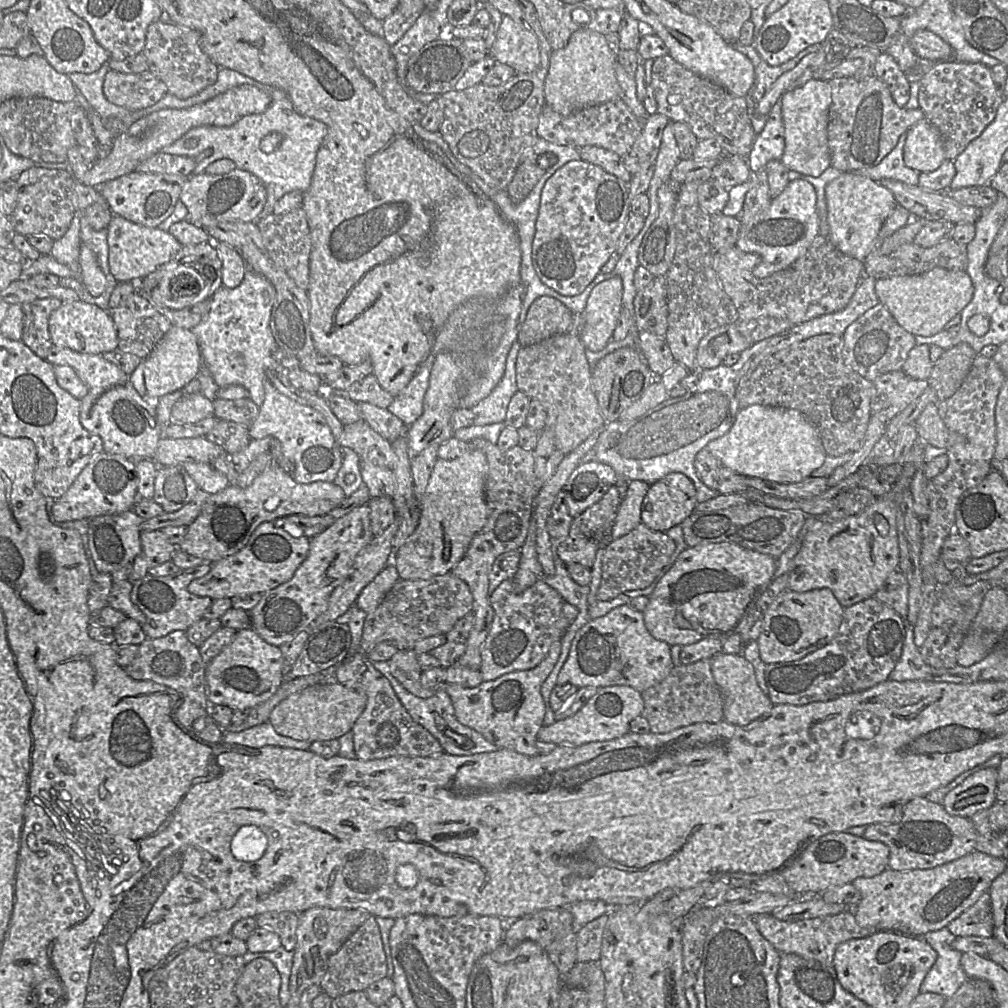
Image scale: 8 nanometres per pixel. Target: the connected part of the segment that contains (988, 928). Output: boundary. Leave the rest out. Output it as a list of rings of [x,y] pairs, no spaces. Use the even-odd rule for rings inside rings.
[[[986,892],[959,917],[947,925],[947,929],[956,937],[991,937],[994,922],[990,895]]]

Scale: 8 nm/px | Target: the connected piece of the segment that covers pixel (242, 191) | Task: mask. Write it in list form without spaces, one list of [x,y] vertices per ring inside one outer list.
[[[238,168],[220,175],[192,174],[186,178],[179,197],[179,202],[188,209],[188,220],[201,227],[226,221],[256,222],[265,213],[266,200],[263,182],[250,172]]]

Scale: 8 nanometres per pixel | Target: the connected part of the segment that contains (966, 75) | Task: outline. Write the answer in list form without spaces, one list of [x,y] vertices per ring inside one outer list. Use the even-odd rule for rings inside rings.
[[[945,61],[931,65],[918,78],[918,108],[915,109],[922,111],[922,117],[918,121],[927,120],[939,130],[945,156],[947,160],[953,161],[995,119],[1004,99],[1000,86],[993,80],[990,68],[981,63]]]

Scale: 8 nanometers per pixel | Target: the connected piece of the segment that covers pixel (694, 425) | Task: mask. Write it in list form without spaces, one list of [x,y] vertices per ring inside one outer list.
[[[864,276],[861,278],[857,289],[850,302],[840,311],[825,314],[808,322],[795,325],[788,331],[765,338],[752,344],[739,354],[738,361],[731,366],[718,366],[706,369],[699,374],[699,381],[694,388],[689,389],[681,397],[670,397],[656,407],[650,409],[643,416],[631,421],[619,421],[607,423],[603,428],[599,440],[595,446],[597,450],[597,461],[611,466],[615,472],[627,482],[640,480],[647,482],[650,486],[657,483],[671,473],[682,473],[692,480],[697,492],[698,503],[703,503],[720,495],[720,492],[707,487],[699,478],[695,469],[695,458],[697,454],[706,449],[707,445],[725,434],[732,428],[736,416],[741,410],[737,399],[738,389],[743,388],[760,363],[770,354],[780,351],[793,343],[797,343],[816,335],[833,334],[842,335],[847,327],[862,316],[866,311],[880,303],[875,292],[876,279]]]

